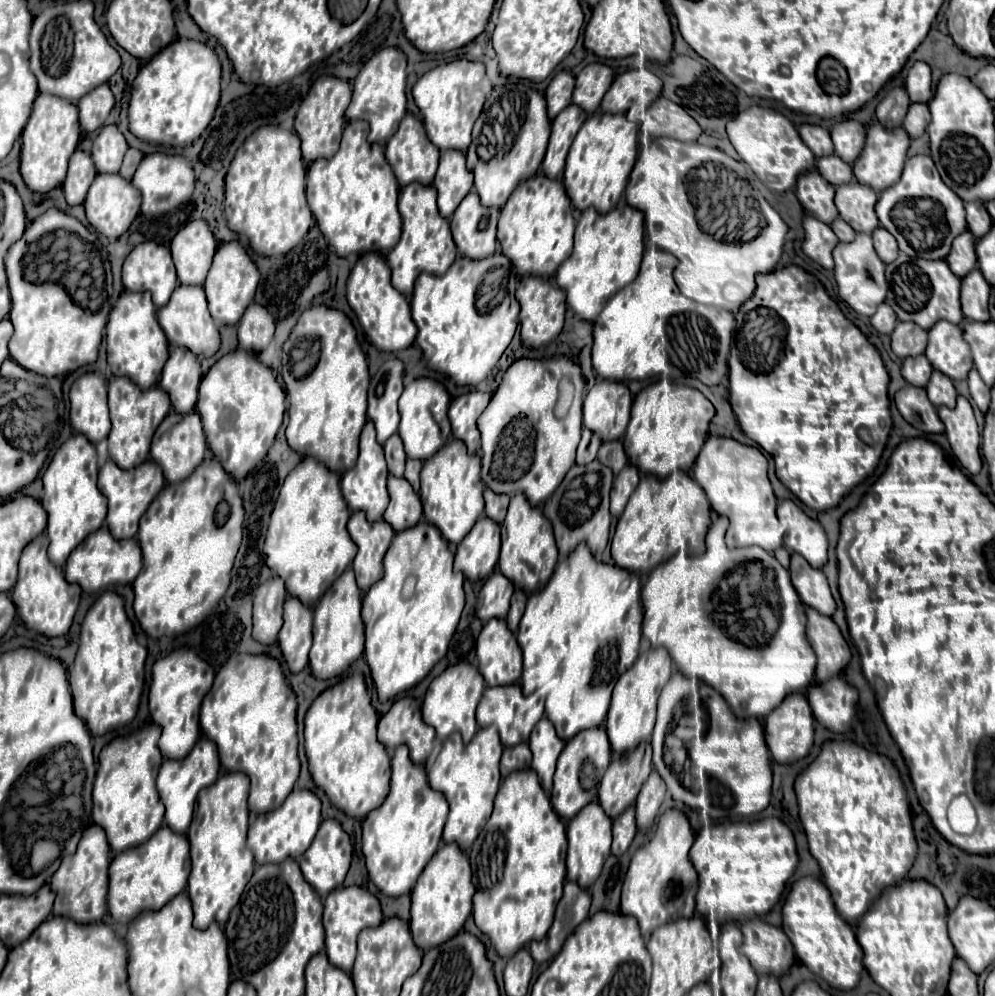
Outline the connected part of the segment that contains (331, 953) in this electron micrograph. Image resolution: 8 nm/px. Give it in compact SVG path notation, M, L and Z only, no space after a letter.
M338 887L324 903L324 927L326 927L326 953L332 965L350 973L356 959L356 937L366 927L378 927L382 923L382 909L378 899L362 887Z

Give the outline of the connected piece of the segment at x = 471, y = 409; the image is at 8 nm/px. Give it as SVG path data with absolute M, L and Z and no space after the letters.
M480 391L464 393L450 403L448 417L452 423L452 437L460 439L470 451L470 455L476 455L480 449L480 431L476 427L476 421L488 407L488 403L490 395Z

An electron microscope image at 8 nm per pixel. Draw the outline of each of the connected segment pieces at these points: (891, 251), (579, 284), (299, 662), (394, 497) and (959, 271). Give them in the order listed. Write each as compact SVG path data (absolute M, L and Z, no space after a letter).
M878 227L878 229L874 231L874 235L872 235L872 241L874 241L874 247L876 247L880 259L882 259L886 265L892 263L892 261L896 261L898 253L900 253L900 251L898 251L898 243L896 243L896 239L894 239L886 229Z
M620 205L606 215L600 215L594 209L586 209L576 225L574 253L560 265L556 273L556 283L566 293L570 309L578 317L594 321L594 317L600 315L606 301L616 291L620 291L622 287L630 285L636 279L642 261L642 251L644 251L642 211L630 205Z
M294 597L284 603L284 625L278 633L278 645L292 673L306 669L312 647L312 609Z
M388 477L388 493L390 505L384 513L384 521L394 527L394 531L404 531L406 527L414 527L422 519L422 501L418 493L406 483L406 479Z
M970 231L958 235L952 243L952 251L948 255L948 265L952 269L952 273L960 279L964 279L970 271L976 269L976 263L978 263L978 257L976 257L976 251L974 251L974 245L976 245L976 239Z

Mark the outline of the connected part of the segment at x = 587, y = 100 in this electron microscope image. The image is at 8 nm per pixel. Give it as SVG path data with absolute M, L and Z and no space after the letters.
M592 63L580 71L576 77L576 89L574 89L574 105L582 107L588 115L592 115L602 101L602 95L610 89L610 83L614 81L614 73L608 65Z

